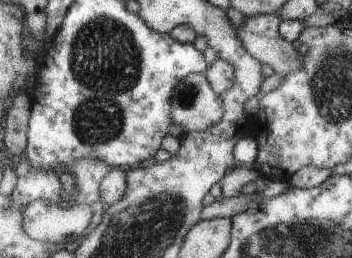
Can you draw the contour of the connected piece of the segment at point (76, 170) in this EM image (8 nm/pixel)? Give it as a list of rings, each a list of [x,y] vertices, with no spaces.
[[[89,157],[70,164],[70,172],[77,178],[82,190],[91,193],[89,205],[94,209],[94,213],[99,214],[106,209],[100,187],[106,176],[113,170],[114,168],[111,168],[109,164]]]

